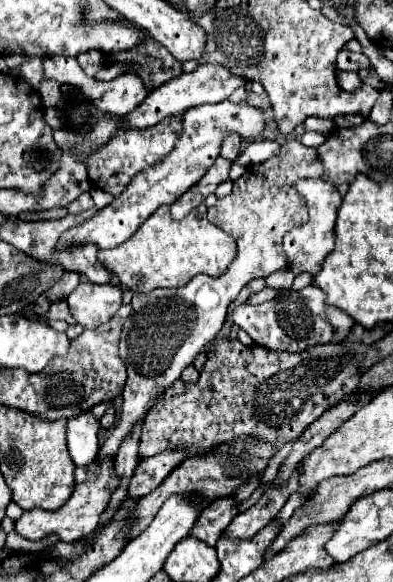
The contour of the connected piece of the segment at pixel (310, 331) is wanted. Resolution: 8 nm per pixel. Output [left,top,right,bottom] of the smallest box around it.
[230,285,355,353]

